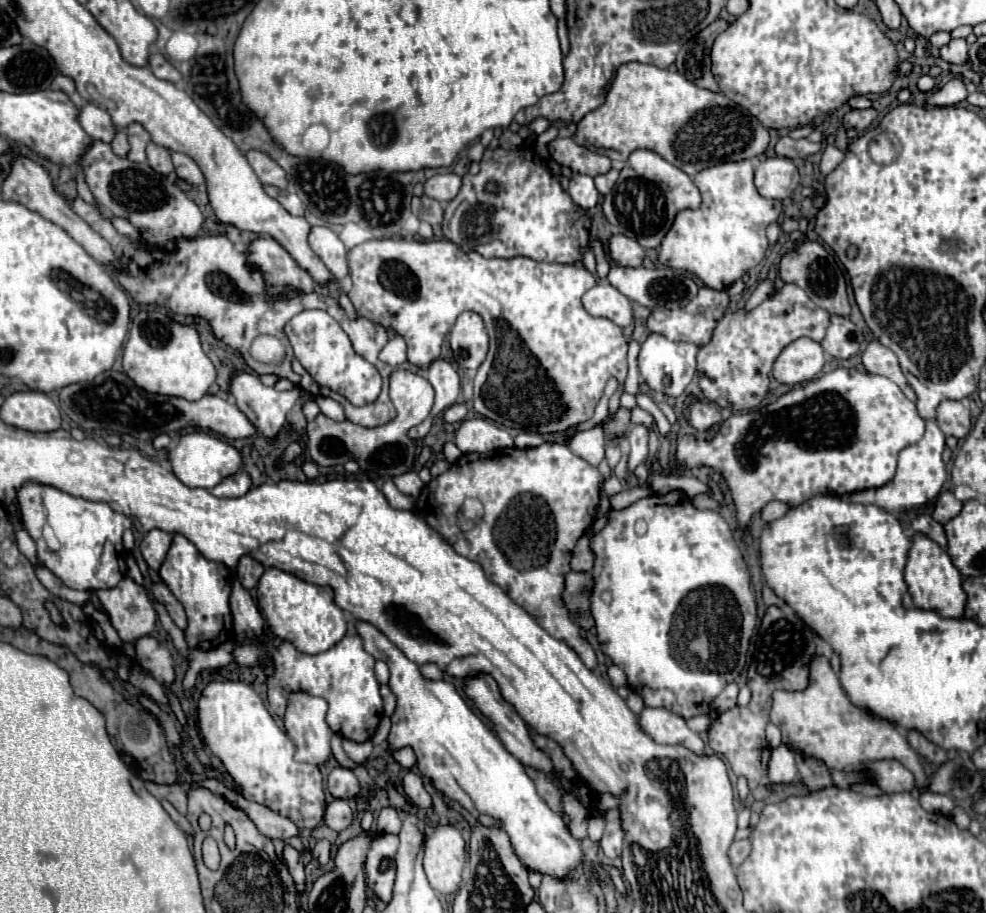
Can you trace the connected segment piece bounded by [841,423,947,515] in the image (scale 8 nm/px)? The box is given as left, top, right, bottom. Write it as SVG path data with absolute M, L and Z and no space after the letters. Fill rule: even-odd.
M927 423L927 431L925 431L923 439L913 443L913 445L907 445L899 453L897 473L895 473L893 481L889 481L889 485L883 485L881 489L863 489L861 493L841 495L841 499L853 501L853 503L877 505L877 507L881 507L893 515L903 513L903 511L913 509L913 507L921 507L939 495L939 491L947 479L947 469L945 469L945 463L941 459L943 449L945 449L945 435L937 427L937 423Z

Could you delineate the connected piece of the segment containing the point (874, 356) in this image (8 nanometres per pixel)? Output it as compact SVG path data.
M873 339L867 345L867 349L863 351L863 365L865 365L865 369L869 373L875 373L875 375L883 375L883 377L893 379L901 389L903 387L909 387L905 375L899 369L897 355L891 349L887 349L885 345L881 345L877 339Z

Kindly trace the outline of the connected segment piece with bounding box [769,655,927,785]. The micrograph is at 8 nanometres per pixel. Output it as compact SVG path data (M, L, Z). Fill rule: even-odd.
M823 655L813 657L809 663L809 685L803 691L773 693L769 719L781 729L785 745L789 745L793 751L825 761L831 769L845 771L875 759L897 759L915 773L919 785L927 783L919 755L911 749L907 737L891 721L875 717L869 709L853 705L841 687L839 677L833 673L829 659Z

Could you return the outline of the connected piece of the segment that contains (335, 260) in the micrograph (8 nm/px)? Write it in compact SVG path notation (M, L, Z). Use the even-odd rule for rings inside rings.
M311 227L309 245L321 257L321 261L329 267L329 271L337 281L347 277L349 273L347 247L337 237L337 233L333 233L329 227Z

